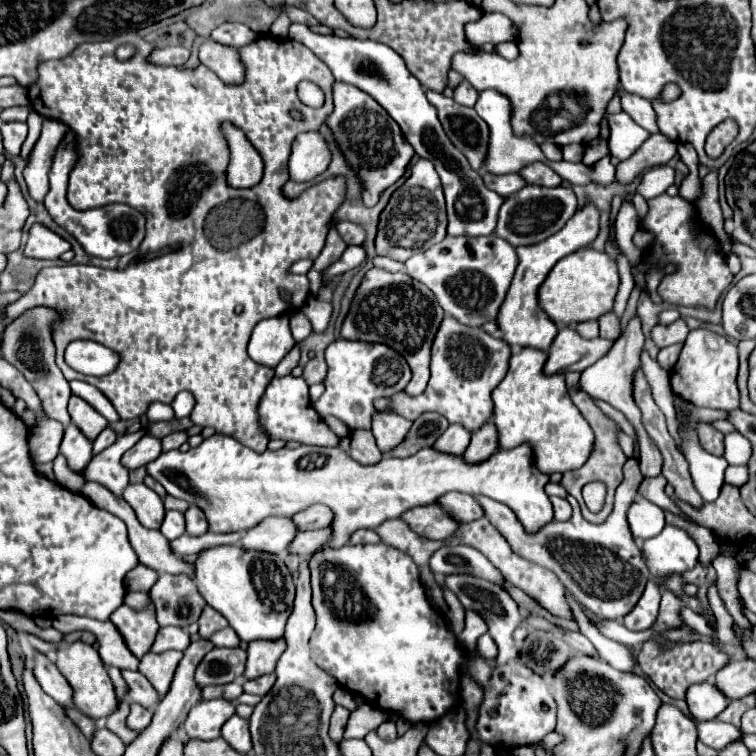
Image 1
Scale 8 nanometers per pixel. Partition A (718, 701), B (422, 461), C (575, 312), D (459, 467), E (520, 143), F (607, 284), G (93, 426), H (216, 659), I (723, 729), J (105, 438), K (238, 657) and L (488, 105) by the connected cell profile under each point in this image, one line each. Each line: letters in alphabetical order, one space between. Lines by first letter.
A
B D
C F
E L
G
H K
I
J

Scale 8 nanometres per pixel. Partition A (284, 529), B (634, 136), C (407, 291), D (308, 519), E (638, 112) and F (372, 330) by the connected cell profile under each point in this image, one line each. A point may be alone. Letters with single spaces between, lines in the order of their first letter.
A
B
C F
D
E

